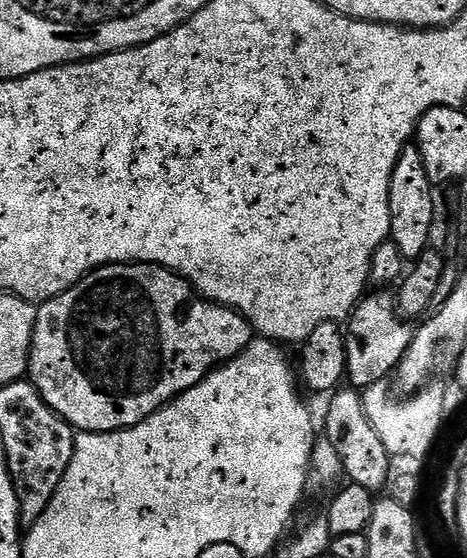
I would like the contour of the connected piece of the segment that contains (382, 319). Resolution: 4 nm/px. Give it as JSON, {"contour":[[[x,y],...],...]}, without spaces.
{"contour":[[[386,290],[374,291],[378,292],[371,291],[359,300],[345,329],[348,354],[346,375],[349,383],[359,390],[381,385],[385,381],[382,379],[397,369],[415,334],[415,329],[409,328],[406,325],[409,323],[400,315],[395,297],[391,293],[389,296]]]}

